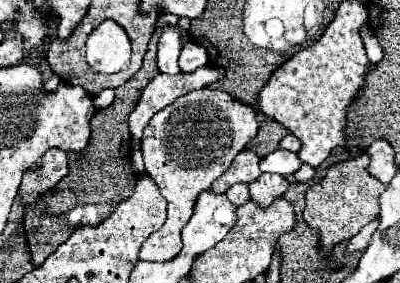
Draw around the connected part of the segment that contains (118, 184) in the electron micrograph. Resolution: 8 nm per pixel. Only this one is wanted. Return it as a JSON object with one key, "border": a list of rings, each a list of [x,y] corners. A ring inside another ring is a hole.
{"border":[[[162,26],[155,30],[141,69],[135,73],[135,77],[131,77],[131,81],[115,89],[115,101],[109,107],[95,111],[91,119],[91,139],[87,143],[87,149],[83,149],[83,157],[79,157],[79,153],[67,153],[69,175],[63,177],[63,181],[59,181],[59,185],[55,185],[51,193],[43,193],[43,197],[39,197],[35,205],[25,207],[23,227],[35,267],[43,265],[45,257],[51,255],[71,235],[75,225],[99,225],[109,217],[109,213],[123,197],[129,197],[133,193],[137,175],[129,169],[131,135],[127,129],[127,117],[131,109],[137,105],[143,87],[159,75],[157,45],[166,27]]]}

